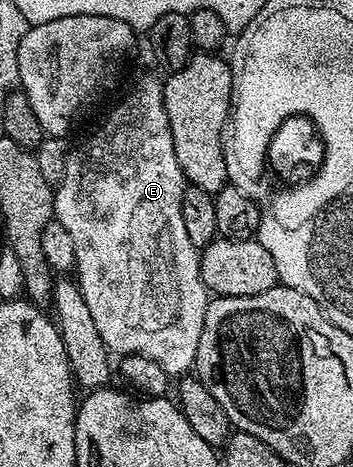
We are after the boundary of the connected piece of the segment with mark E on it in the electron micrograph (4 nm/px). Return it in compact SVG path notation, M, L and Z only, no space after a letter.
M144 77L107 114L106 121L79 148L71 150L66 173L56 184L54 214L72 238L76 283L109 351L122 356L143 355L158 363L170 378L181 378L194 368L208 289L202 281L200 249L192 246L184 227L182 199L187 183L180 162L176 162L162 85L161 79Z

